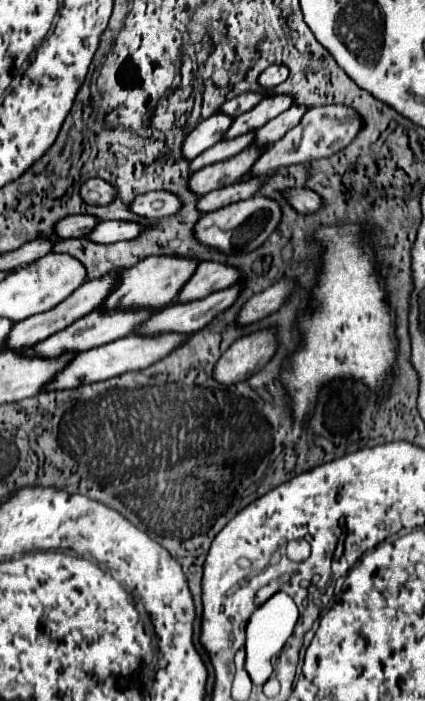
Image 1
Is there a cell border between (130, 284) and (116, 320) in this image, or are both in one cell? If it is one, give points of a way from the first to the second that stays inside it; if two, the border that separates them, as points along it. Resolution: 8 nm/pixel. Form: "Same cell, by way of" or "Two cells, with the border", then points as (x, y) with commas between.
Two cells, with the border (100, 308), (103, 311), (109, 311), (110, 308), (121, 308), (126, 310), (132, 308), (153, 308), (156, 310)

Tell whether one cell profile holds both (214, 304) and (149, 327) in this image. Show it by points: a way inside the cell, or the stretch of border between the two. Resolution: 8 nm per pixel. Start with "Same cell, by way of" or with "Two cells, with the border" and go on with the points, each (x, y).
Same cell, by way of (182, 318)

